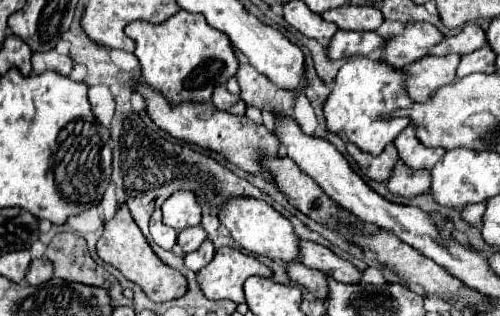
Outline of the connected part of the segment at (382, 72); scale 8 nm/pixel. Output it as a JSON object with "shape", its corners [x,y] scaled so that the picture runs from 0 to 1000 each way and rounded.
{"shape":[[[738,184],[698,190],[678,222],[670,272],[654,323],[646,329],[650,411],[674,430],[690,430],[698,449],[706,449],[734,487],[762,487],[766,468],[790,449],[798,418],[822,386],[818,373],[770,380],[766,367],[786,348],[814,342],[818,329],[826,323],[814,310],[814,291],[806,285],[806,234],[798,222]]]}

